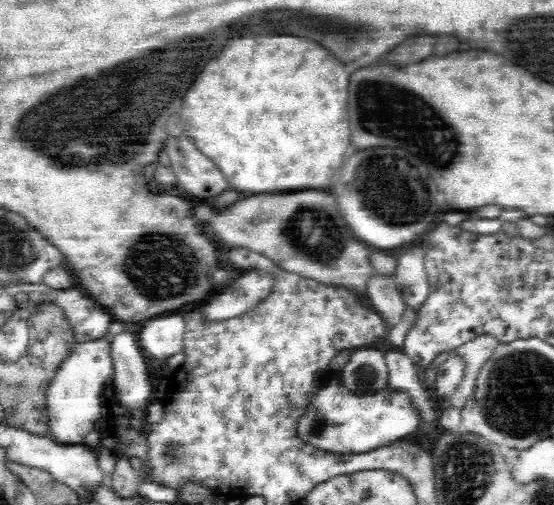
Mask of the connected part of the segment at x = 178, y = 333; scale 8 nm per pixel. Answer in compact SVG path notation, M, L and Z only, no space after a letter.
M162 316L148 320L142 326L137 343L150 357L167 360L183 350L184 336L185 322L182 316Z

